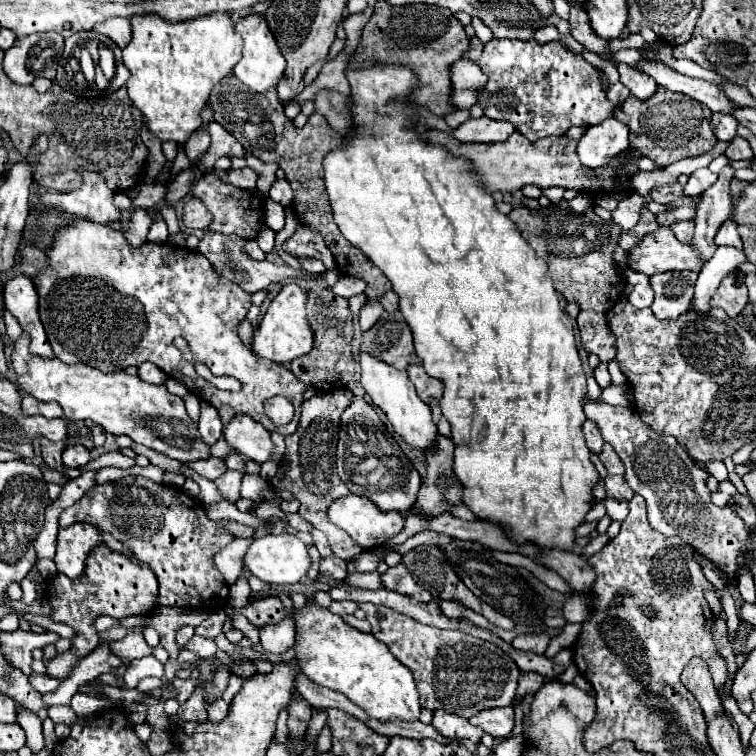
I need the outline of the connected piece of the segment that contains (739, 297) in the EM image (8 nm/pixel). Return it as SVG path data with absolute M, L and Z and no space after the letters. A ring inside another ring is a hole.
M730 273L720 281L720 287L710 301L712 307L724 309L732 319L746 307L746 303L748 303L748 289L742 277L736 273Z

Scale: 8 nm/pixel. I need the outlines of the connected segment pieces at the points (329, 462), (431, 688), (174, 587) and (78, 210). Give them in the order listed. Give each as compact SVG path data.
M334 391L328 393L324 397L312 397L308 401L302 403L302 419L300 425L296 429L294 435L286 437L286 457L288 457L288 469L284 471L284 475L274 475L272 477L272 489L286 489L292 493L294 499L300 501L300 515L310 521L314 525L314 529L320 529L326 537L328 543L334 551L334 555L338 555L344 561L354 559L356 555L360 555L364 549L352 541L352 537L348 533L344 533L342 529L338 529L336 525L332 525L328 521L328 507L338 499L338 497L346 497L350 491L348 487L340 481L338 473L336 473L336 441L338 441L338 423L340 423L340 415L342 411L350 405L352 395L348 391Z
M362 603L358 607L366 613L372 635L386 643L390 653L412 671L422 707L430 711L444 709L468 719L482 709L512 705L520 669L494 643L480 641L468 633L422 625L388 607L372 603Z
M124 477L96 485L60 515L62 527L78 521L110 533L140 561L152 567L160 583L160 605L200 611L226 605L230 589L214 565L214 555L232 543L236 535L222 523L208 519L200 499L190 497L186 491L144 477Z
M82 171L82 177L84 177L84 183L76 191L42 193L40 201L44 205L52 205L58 211L86 217L94 223L104 225L104 223L120 221L120 211L112 203L114 191L108 189L104 177L92 171Z

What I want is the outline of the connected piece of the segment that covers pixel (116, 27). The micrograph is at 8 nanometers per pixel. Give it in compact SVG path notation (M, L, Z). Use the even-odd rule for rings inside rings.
M110 17L108 21L96 25L92 31L110 37L120 49L124 49L130 43L130 21L124 17Z

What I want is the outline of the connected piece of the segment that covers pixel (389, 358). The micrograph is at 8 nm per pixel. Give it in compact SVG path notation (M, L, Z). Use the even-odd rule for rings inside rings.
M400 311L382 313L380 321L362 333L360 349L374 353L374 357L396 369L406 369L412 363L420 363L418 355L414 353L412 331Z

